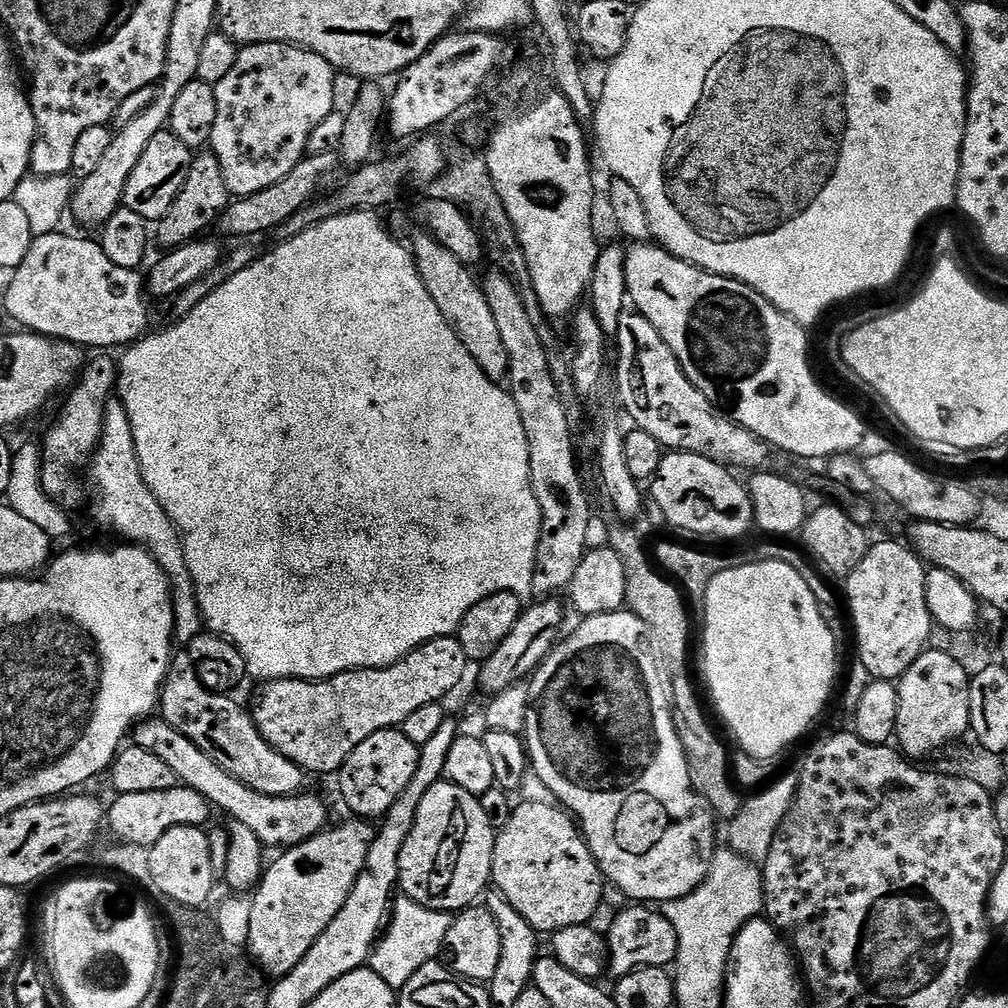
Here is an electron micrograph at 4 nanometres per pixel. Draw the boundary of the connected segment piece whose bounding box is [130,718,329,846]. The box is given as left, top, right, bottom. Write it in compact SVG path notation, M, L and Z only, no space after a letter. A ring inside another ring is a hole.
M145 718L135 725L130 736L131 743L142 750L150 750L150 754L162 758L162 762L170 765L170 770L174 770L177 781L183 787L198 790L208 799L209 805L213 809L221 808L228 815L228 818L242 822L242 826L250 826L254 834L258 834L261 845L284 844L280 846L291 846L301 844L311 836L323 832L328 820L328 808L316 796L311 796L305 790L294 796L267 796L258 794L250 790L238 778L226 774L210 754L202 754L186 734L178 734L174 726L170 726L163 718Z

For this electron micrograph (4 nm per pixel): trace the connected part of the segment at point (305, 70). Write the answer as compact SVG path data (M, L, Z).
M250 44L237 51L236 61L230 74L226 74L226 78L222 78L222 82L214 86L218 102L218 118L214 118L214 130L210 141L210 151L218 158L222 166L222 178L226 178L226 186L233 197L243 198L250 194L258 194L258 190L266 190L266 186L274 186L282 178L286 178L290 170L294 170L299 160L304 159L308 152L308 139L314 126L318 126L318 122L322 122L322 118L326 118L326 114L330 114L337 107L336 79L338 79L338 73L330 66L330 62L326 62L326 58L307 52L304 48L298 48L295 44Z

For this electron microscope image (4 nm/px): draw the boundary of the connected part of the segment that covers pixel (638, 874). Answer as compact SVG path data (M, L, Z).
M621 610L589 616L579 622L581 624L565 640L563 637L549 652L527 685L530 699L525 710L522 740L526 745L531 771L536 772L538 778L557 796L559 803L578 821L578 827L588 843L588 849L596 859L596 865L600 867L605 881L611 887L613 884L614 887L621 888L626 895L633 896L636 900L660 900L659 902L680 900L683 896L690 895L708 877L712 857L718 845L716 845L716 828L712 825L714 813L705 804L703 797L692 788L688 758L684 755L684 747L672 721L669 689L662 679L657 661L655 664L651 654L644 649L643 636L646 636L646 629L634 613Z

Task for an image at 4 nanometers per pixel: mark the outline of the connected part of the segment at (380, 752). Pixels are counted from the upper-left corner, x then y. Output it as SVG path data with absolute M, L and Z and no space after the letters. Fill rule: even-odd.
M387 728L370 734L370 738L359 744L350 758L346 758L338 773L340 796L352 811L349 813L360 818L383 818L410 783L414 770L418 768L419 754L420 748L406 738L403 730Z

